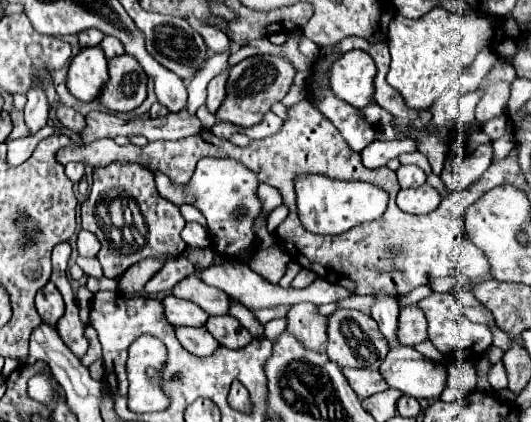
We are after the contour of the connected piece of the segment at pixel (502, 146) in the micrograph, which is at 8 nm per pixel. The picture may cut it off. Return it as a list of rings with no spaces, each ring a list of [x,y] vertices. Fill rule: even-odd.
[[[506,138],[494,140],[494,160],[506,158],[506,154],[508,154],[512,148],[514,148],[514,142],[512,142],[512,140],[506,140]]]

